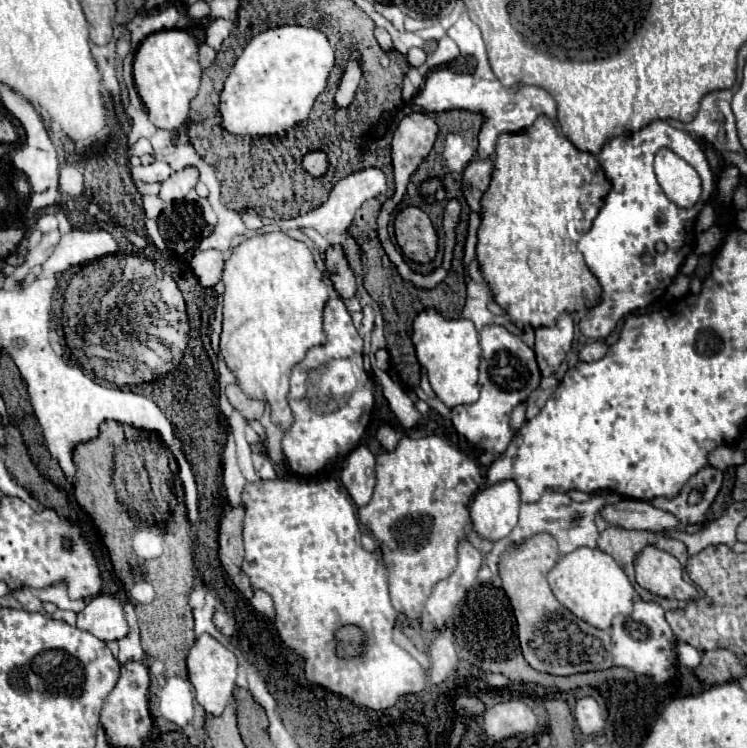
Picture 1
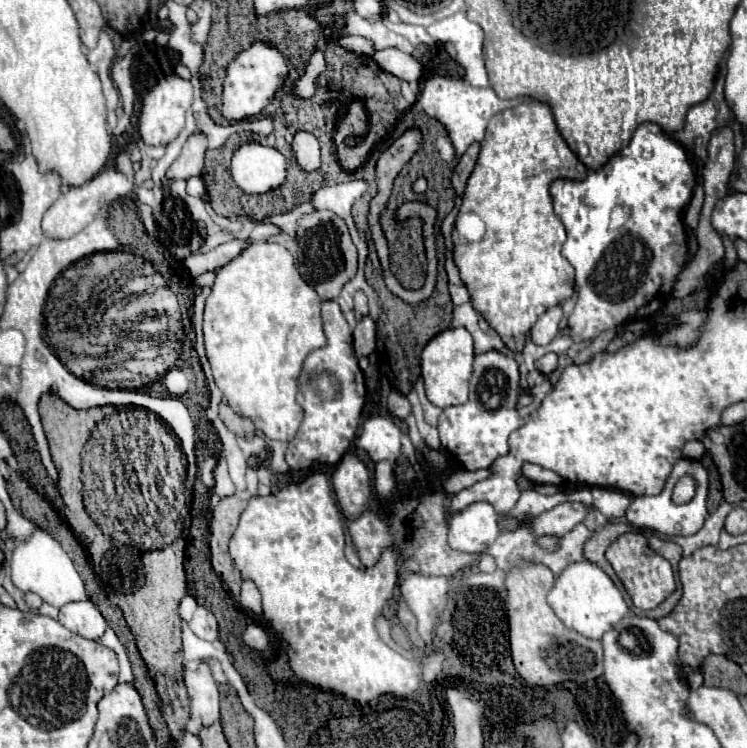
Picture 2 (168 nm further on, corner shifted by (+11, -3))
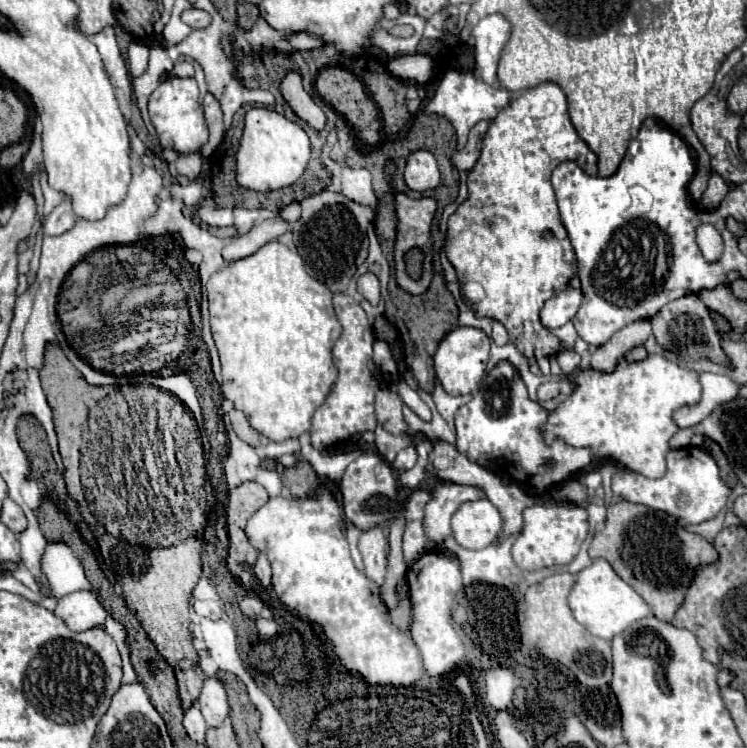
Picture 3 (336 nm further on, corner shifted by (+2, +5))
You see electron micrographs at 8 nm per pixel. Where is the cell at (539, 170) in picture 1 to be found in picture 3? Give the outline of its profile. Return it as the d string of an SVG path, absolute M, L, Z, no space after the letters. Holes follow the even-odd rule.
M541 83L527 89L509 105L505 105L499 115L489 123L483 137L481 155L475 167L467 173L469 197L447 221L445 235L445 255L451 261L459 283L471 279L479 281L487 297L477 303L477 317L489 317L505 325L511 343L521 351L533 351L533 355L557 355L561 351L559 339L549 329L539 329L539 311L545 299L553 297L557 291L565 289L577 273L575 251L567 237L567 231L559 219L557 199L551 185L553 169L563 161L575 161L585 173L597 173L597 155L589 145L577 135L569 113L565 93L557 83Z

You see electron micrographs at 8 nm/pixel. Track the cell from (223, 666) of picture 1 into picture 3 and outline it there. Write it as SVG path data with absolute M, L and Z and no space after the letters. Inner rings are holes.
M215 677L207 679L203 683L203 691L199 695L199 705L201 705L201 713L205 717L205 723L209 727L219 727L229 715L229 705L227 705L227 695L225 695L223 683L217 681Z

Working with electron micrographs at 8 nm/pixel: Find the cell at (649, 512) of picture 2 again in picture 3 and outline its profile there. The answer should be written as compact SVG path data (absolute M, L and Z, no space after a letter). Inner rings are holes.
M701 447L671 449L667 453L665 461L667 461L667 471L659 479L649 479L627 467L619 469L611 481L613 493L617 497L629 499L631 503L643 503L651 509L665 511L665 513L677 517L677 521L683 527L713 519L725 507L727 497L729 497L729 487L723 483L715 459L705 449L701 449Z

